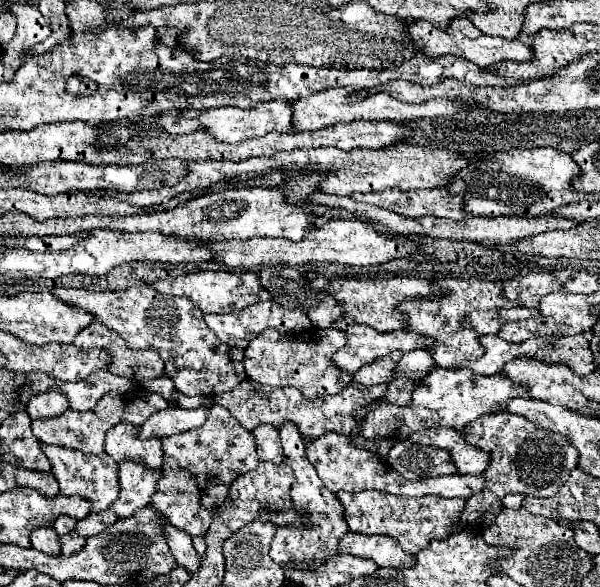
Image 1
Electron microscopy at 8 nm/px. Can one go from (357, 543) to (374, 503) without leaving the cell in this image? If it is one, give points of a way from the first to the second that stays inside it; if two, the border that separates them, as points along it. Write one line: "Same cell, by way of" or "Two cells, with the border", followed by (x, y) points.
Two cells, with the border (350, 532), (394, 538), (397, 542), (400, 542), (405, 552), (416, 555)

